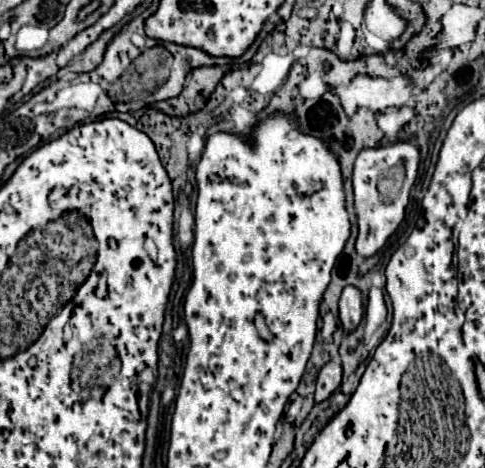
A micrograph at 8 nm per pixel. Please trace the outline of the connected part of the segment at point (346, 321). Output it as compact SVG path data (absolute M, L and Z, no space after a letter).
M347 286L341 294L339 300L339 322L343 326L345 334L355 332L363 318L363 302L361 302L361 292L355 286Z

